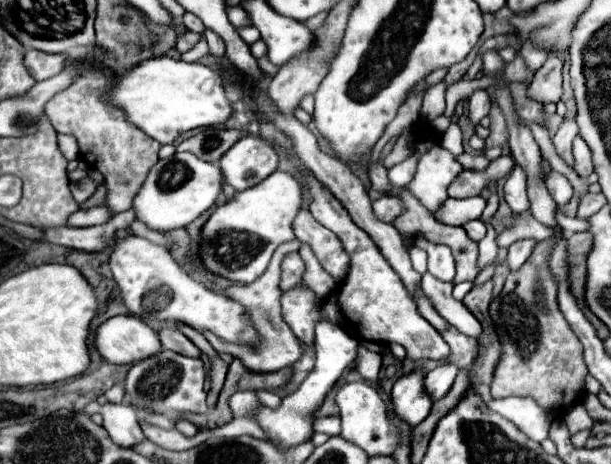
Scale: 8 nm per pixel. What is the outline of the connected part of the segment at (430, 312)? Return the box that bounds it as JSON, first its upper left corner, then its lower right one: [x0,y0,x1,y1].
[414,288,448,332]

